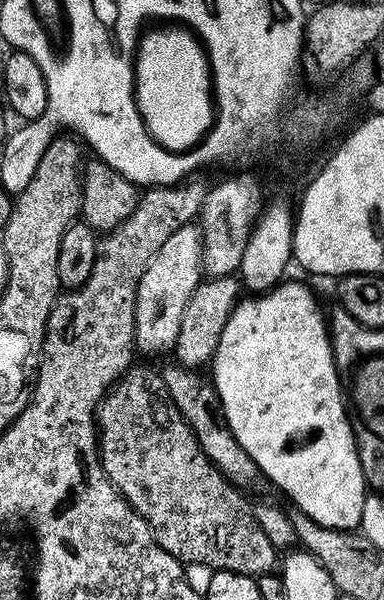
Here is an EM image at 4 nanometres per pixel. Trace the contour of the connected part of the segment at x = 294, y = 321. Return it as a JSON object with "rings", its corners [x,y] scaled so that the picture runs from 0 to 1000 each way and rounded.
{"rings":[[[732,468],[708,480],[669,490],[664,495],[628,497],[589,535],[589,548],[578,548],[578,562],[568,568],[568,582],[547,607],[547,630],[563,643],[573,673],[583,683],[583,700],[594,705],[599,722],[620,728],[620,742],[651,755],[651,762],[677,778],[677,790],[719,812],[732,812],[760,830],[760,845],[807,860],[828,875],[849,875],[883,885],[927,885],[943,868],[943,842],[953,823],[948,783],[938,773],[938,757],[927,747],[927,723],[917,720],[917,700],[906,697],[906,680],[885,642],[885,625],[875,620],[875,603],[865,593],[865,568],[854,557],[849,525],[833,520],[833,505],[823,492],[792,472],[750,472]]]}

